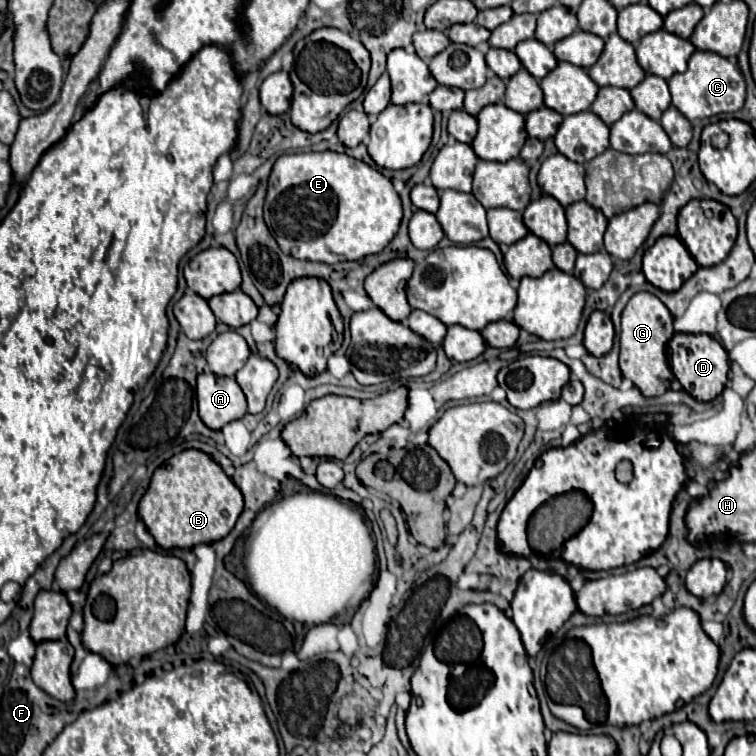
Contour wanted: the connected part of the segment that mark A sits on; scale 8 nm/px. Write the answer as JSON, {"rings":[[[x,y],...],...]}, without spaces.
{"rings":[[[202,372],[198,376],[196,400],[202,422],[212,430],[220,430],[224,424],[246,414],[246,396],[234,376],[212,376],[212,372]]]}

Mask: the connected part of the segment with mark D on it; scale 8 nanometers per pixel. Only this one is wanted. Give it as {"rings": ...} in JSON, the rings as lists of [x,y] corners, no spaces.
{"rings":[[[674,334],[668,342],[668,358],[674,376],[682,384],[682,388],[696,398],[698,402],[712,402],[716,396],[722,394],[728,382],[728,354],[722,344],[708,334]]]}

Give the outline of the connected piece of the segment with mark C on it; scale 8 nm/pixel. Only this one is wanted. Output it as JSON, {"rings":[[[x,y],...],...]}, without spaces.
{"rings":[[[696,50],[688,60],[688,70],[674,74],[668,80],[668,86],[672,94],[672,106],[676,106],[688,120],[738,112],[746,100],[746,80],[740,72],[738,62],[716,52]]]}

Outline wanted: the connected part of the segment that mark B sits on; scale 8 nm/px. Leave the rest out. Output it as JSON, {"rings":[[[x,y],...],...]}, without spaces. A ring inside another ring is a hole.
{"rings":[[[182,450],[154,470],[148,490],[140,500],[138,514],[162,548],[192,548],[228,536],[244,508],[242,492],[224,474],[222,466],[202,450]]]}

